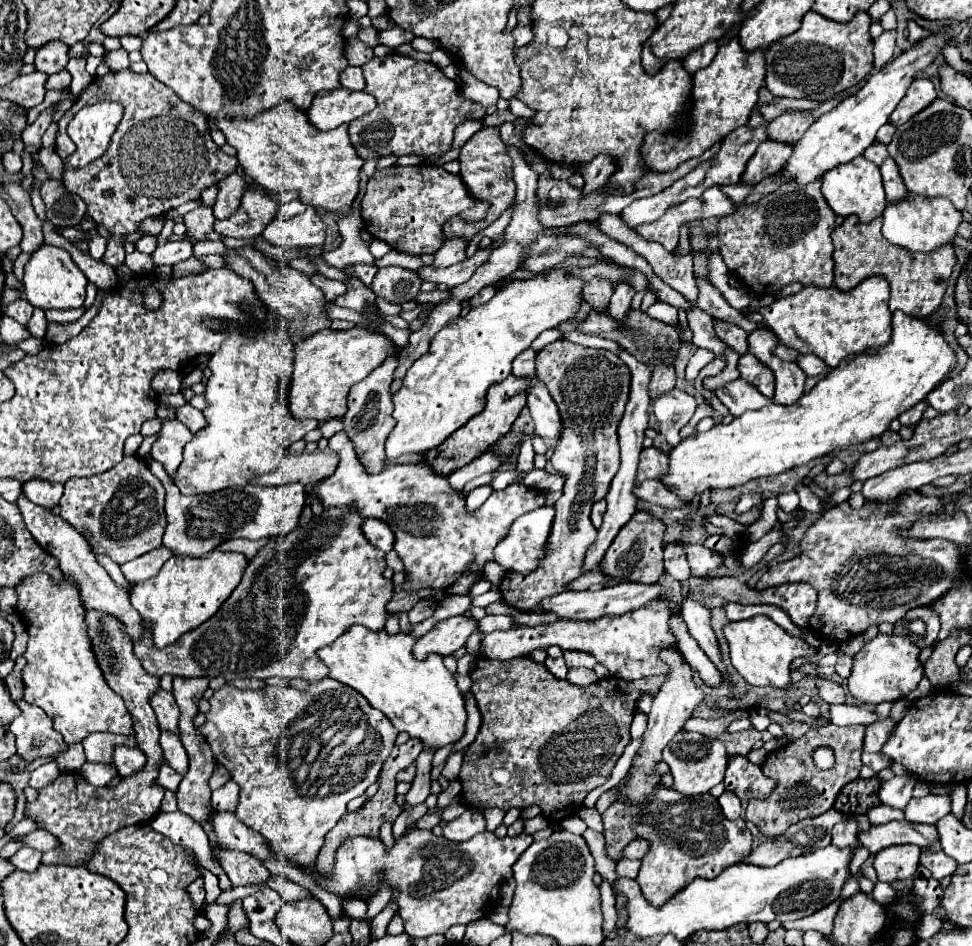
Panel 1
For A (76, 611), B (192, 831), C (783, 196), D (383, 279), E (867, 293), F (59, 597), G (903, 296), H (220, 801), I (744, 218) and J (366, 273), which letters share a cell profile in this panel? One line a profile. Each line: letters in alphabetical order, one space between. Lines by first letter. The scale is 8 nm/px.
A F
B
C I
D
E
G
H
J

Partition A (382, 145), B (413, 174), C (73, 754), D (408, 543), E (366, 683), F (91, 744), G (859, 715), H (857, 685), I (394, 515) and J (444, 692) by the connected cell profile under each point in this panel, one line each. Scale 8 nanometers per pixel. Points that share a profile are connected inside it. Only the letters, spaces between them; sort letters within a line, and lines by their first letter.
A
B
C
D I
E J
F
G
H

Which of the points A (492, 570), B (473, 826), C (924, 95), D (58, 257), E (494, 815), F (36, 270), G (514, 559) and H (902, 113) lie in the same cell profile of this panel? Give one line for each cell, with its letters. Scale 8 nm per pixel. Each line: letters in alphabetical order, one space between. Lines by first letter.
A
B
C H
D F
E
G

